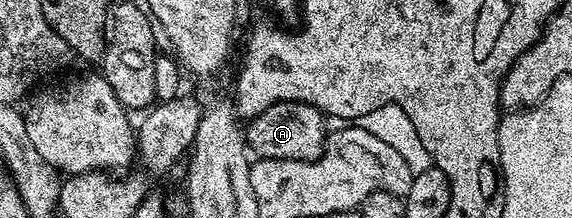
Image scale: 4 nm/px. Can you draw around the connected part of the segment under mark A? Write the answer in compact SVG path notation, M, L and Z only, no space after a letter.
M281 101L260 115L249 118L244 129L244 140L255 158L288 159L289 161L315 161L328 136L327 118L316 107L303 101Z

